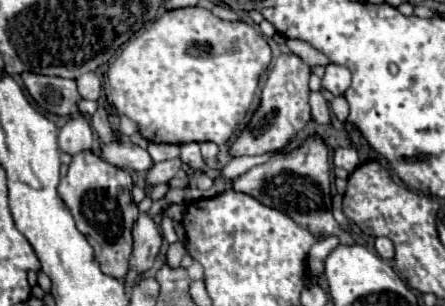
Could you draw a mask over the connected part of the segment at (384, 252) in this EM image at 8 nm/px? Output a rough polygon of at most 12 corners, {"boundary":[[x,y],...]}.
{"boundary":[[377,238],[375,250],[383,260],[395,256],[393,242],[389,238]]}

